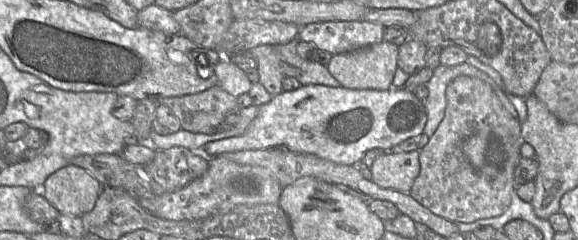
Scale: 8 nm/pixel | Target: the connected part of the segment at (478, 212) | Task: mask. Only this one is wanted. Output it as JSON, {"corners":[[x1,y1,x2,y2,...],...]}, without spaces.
{"corners":[[458,76,446,88,446,110,441,123,431,136,427,145,420,150,420,173,408,193,412,198,434,214,455,223,471,223,480,219,493,218,502,215,510,206,512,194,515,191,514,172,521,158,520,149,524,140,521,135,521,124,502,105,492,88,482,80,470,76]]}

